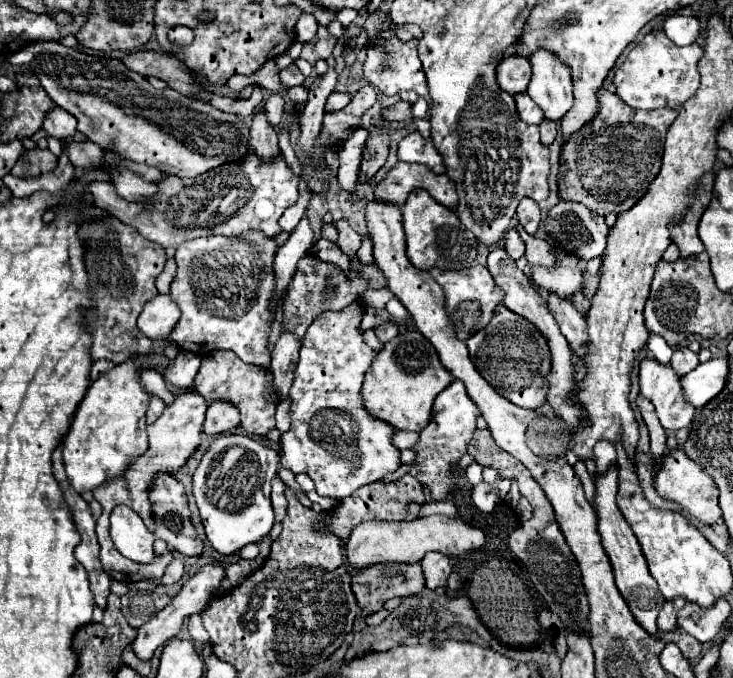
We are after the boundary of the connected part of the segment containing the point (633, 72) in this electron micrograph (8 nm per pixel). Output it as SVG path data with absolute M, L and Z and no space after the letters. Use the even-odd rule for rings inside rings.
M652 31L644 35L642 43L638 43L628 59L622 63L622 67L616 71L614 85L616 93L622 101L626 101L634 109L680 109L698 89L700 85L700 73L698 73L698 61L702 57L700 45L686 45L678 47L674 45L664 31Z

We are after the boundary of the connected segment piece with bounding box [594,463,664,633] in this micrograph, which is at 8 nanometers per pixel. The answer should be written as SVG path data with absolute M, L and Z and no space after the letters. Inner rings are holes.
M616 463L610 465L610 469L602 475L594 473L596 477L596 517L598 517L598 533L602 537L602 547L606 551L606 555L610 557L610 563L614 567L614 577L616 577L616 585L622 593L622 597L626 599L626 603L630 605L636 621L648 631L648 633L656 633L656 617L658 617L658 609L664 605L662 593L658 591L658 585L654 583L652 575L648 573L646 567L646 559L638 547L636 535L632 533L630 525L626 523L626 519L622 517L618 505L616 505L616 487L618 487L618 469Z

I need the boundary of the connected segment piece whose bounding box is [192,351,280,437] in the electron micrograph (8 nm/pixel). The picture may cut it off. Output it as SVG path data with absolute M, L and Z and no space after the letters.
M214 351L214 353L202 357L202 367L200 367L200 371L198 371L196 379L194 379L192 389L198 391L200 395L204 395L208 405L214 403L214 401L234 403L238 407L238 411L240 411L240 417L242 417L240 427L250 437L254 437L254 435L266 437L268 431L276 427L274 413L276 413L276 405L280 403L280 397L272 387L270 371L266 371L264 367L246 365L232 351Z

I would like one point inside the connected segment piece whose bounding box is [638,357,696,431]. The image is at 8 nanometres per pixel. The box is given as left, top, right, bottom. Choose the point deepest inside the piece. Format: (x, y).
(658, 382)

